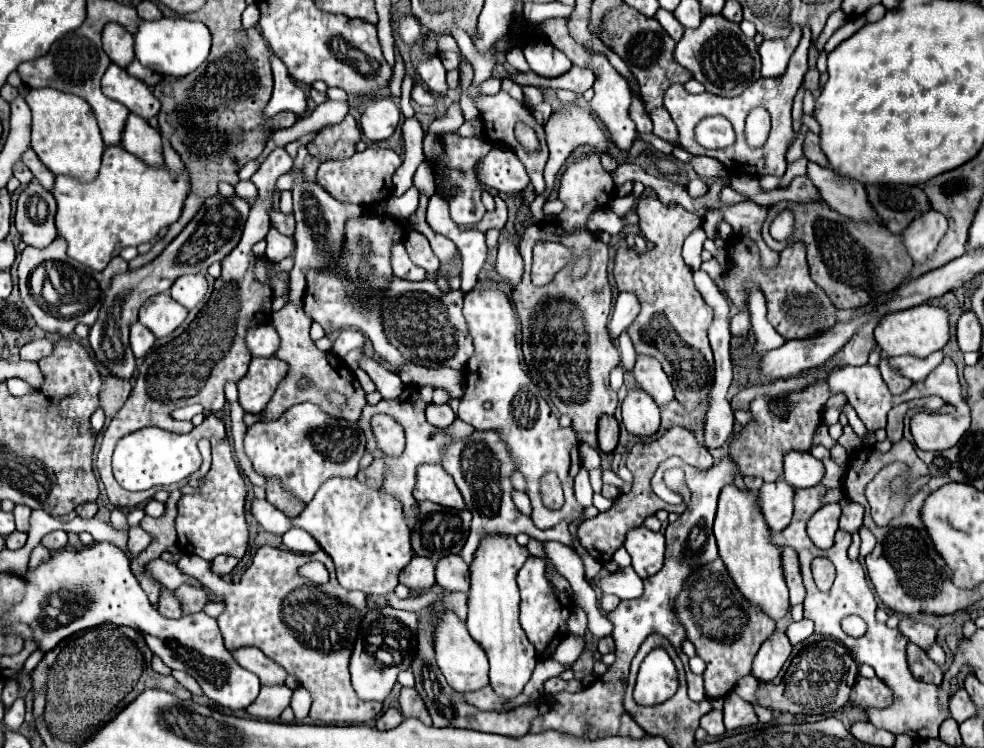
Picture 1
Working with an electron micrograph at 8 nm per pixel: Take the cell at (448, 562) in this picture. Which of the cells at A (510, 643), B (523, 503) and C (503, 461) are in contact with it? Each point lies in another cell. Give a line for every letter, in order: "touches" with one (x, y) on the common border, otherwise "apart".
A: touches (470, 579)
B: apart
C: touches (463, 559)

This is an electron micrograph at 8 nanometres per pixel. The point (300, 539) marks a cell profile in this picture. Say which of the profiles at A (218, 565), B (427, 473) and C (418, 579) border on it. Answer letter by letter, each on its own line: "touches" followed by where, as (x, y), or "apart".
A: apart
B: apart
C: apart

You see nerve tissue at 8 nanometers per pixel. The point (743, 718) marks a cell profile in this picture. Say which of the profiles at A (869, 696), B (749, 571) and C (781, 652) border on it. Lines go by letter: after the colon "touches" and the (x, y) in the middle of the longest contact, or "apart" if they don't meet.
A: apart
B: apart
C: apart

